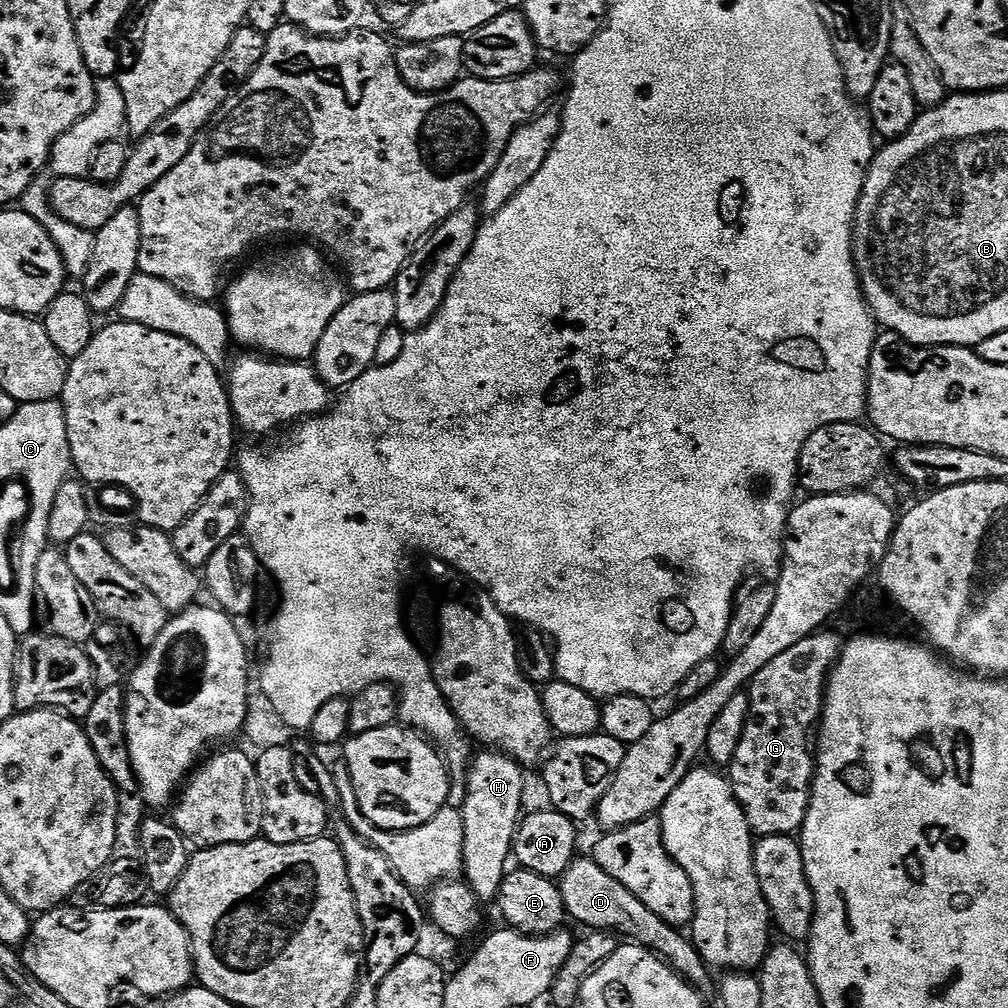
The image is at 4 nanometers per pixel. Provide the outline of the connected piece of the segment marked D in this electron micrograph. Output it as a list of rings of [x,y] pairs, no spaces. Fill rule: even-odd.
[[[584,854],[573,860],[564,875],[558,880],[562,902],[565,904],[567,915],[578,923],[585,924],[585,929],[598,932],[615,932],[621,938],[627,938],[635,942],[641,948],[649,948],[656,956],[660,957],[665,964],[669,964],[686,983],[692,985],[701,996],[705,998],[715,997],[718,992],[718,984],[710,971],[709,965],[705,964],[702,954],[698,954],[695,944],[687,935],[684,936],[679,927],[667,924],[650,906],[638,902],[622,882],[610,878],[602,866],[593,860],[591,855]]]

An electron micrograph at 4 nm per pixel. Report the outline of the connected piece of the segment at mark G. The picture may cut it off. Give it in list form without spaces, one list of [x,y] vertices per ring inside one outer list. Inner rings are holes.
[[[828,631],[815,632],[798,646],[790,646],[786,654],[778,654],[774,662],[758,670],[746,689],[746,726],[726,776],[757,837],[791,836],[804,824],[814,775],[814,752],[808,735],[813,735],[823,713],[824,689],[842,647],[842,640]]]

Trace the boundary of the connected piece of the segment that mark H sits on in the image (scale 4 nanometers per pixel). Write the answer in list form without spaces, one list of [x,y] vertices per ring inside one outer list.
[[[480,750],[471,757],[466,773],[464,785],[466,794],[463,804],[459,805],[460,817],[464,823],[464,841],[462,854],[464,855],[463,879],[474,890],[474,894],[482,902],[495,901],[504,877],[509,871],[510,861],[513,859],[513,840],[516,836],[518,823],[522,814],[522,790],[526,772],[521,765],[503,752],[495,750]]]

